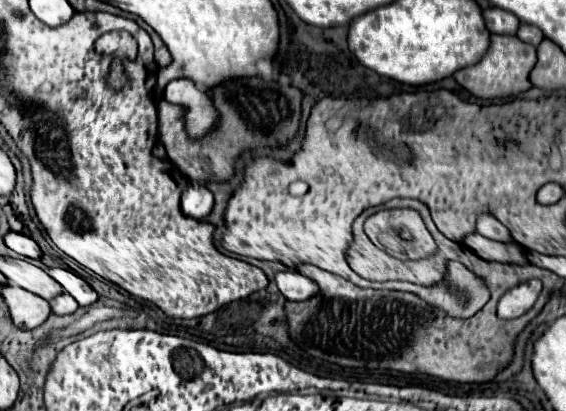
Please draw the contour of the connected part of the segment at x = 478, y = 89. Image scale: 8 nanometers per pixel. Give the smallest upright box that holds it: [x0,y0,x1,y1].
[453,34,537,98]

